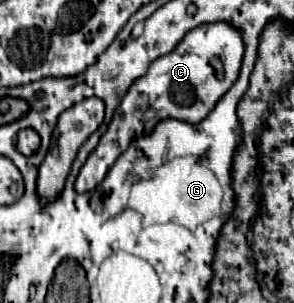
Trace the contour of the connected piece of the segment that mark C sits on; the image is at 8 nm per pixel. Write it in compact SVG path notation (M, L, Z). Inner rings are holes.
M217 22L217 24L203 24L191 30L177 44L173 52L157 58L149 66L147 74L131 84L119 108L115 110L115 116L107 132L101 136L97 148L89 154L87 162L83 164L75 180L75 190L89 192L95 186L99 186L109 168L115 164L115 160L129 148L133 138L145 136L149 126L167 118L183 120L189 124L201 122L215 108L219 98L235 84L241 68L241 58L243 58L243 40L239 30L235 30L233 26ZM213 58L219 58L223 62L223 76L219 76L217 70L211 66Z

